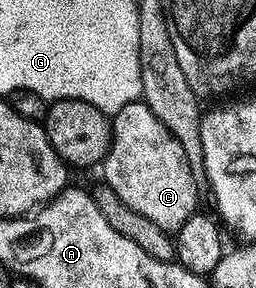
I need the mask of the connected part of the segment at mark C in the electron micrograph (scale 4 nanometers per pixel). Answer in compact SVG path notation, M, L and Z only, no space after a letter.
M142 99L135 100L120 112L114 113L111 120L111 149L101 162L102 168L103 176L107 179L104 180L106 187L111 188L113 194L117 194L121 202L125 202L125 206L149 218L149 222L161 226L161 230L177 233L190 216L196 215L198 208L195 207L199 204L199 188L195 185L196 169L189 166L181 142L177 142L177 138L173 138L173 134L169 134L169 130L161 126L157 114L153 114L153 110L149 110Z

